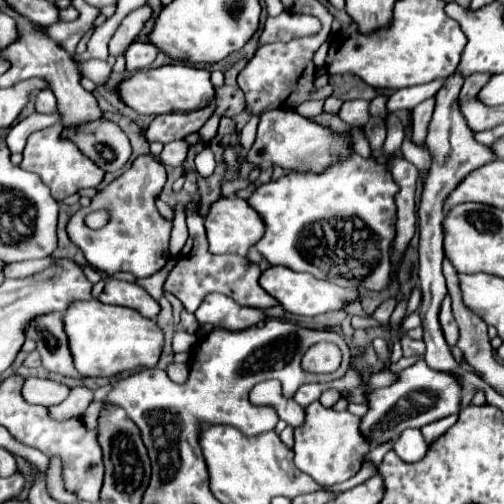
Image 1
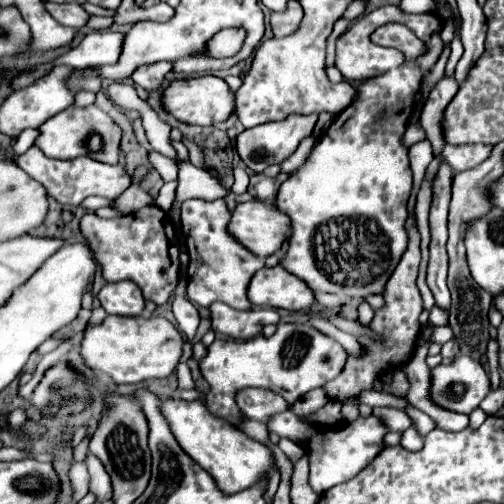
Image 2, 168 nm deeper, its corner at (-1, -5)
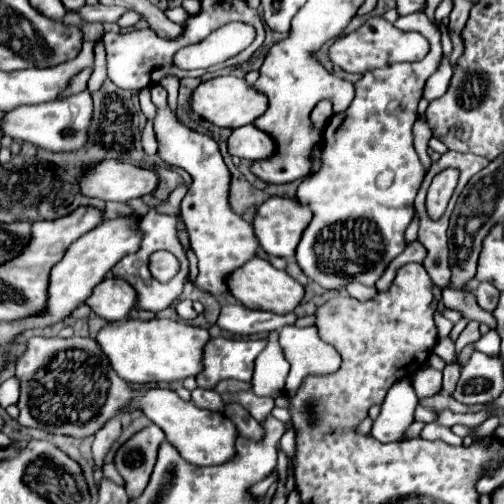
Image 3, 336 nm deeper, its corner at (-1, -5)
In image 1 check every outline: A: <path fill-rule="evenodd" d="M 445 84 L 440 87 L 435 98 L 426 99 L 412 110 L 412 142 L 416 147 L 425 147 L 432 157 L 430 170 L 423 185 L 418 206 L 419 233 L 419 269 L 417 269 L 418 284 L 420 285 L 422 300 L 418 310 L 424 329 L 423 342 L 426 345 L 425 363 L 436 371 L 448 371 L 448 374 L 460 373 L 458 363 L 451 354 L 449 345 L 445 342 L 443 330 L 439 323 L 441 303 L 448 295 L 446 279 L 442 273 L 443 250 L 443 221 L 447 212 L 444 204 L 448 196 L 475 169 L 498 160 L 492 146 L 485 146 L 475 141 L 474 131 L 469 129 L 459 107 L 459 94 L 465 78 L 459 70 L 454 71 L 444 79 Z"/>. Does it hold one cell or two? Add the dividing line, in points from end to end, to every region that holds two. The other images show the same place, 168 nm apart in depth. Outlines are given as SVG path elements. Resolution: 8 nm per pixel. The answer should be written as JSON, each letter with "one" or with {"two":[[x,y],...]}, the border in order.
{"A":{"two":[[435,98],[428,122],[424,146]]}}

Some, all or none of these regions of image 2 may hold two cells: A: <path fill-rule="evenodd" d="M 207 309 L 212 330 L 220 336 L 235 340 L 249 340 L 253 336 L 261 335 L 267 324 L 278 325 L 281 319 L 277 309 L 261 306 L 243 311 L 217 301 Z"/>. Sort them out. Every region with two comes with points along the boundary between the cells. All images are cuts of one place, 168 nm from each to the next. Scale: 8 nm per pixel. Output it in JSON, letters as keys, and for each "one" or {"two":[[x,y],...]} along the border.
{"A":"one"}

